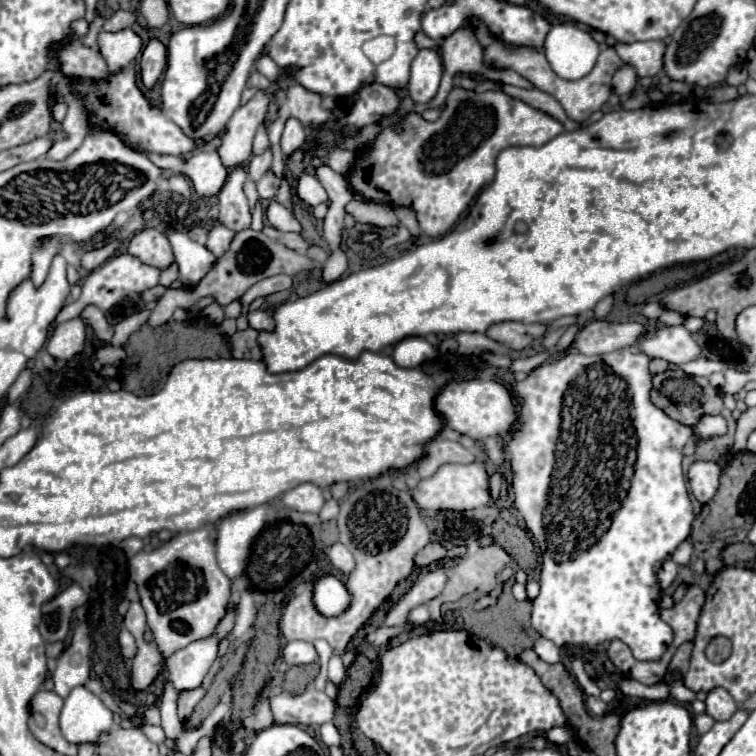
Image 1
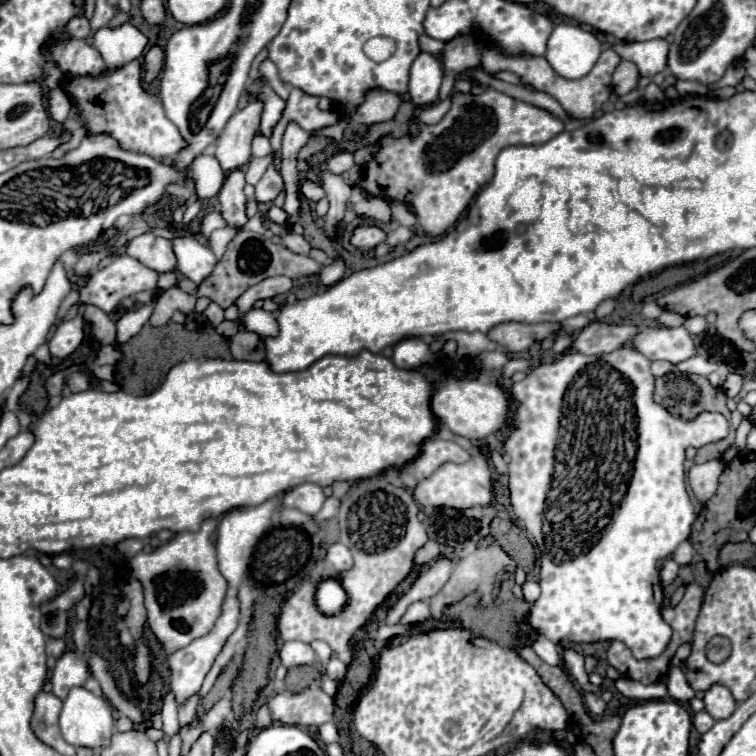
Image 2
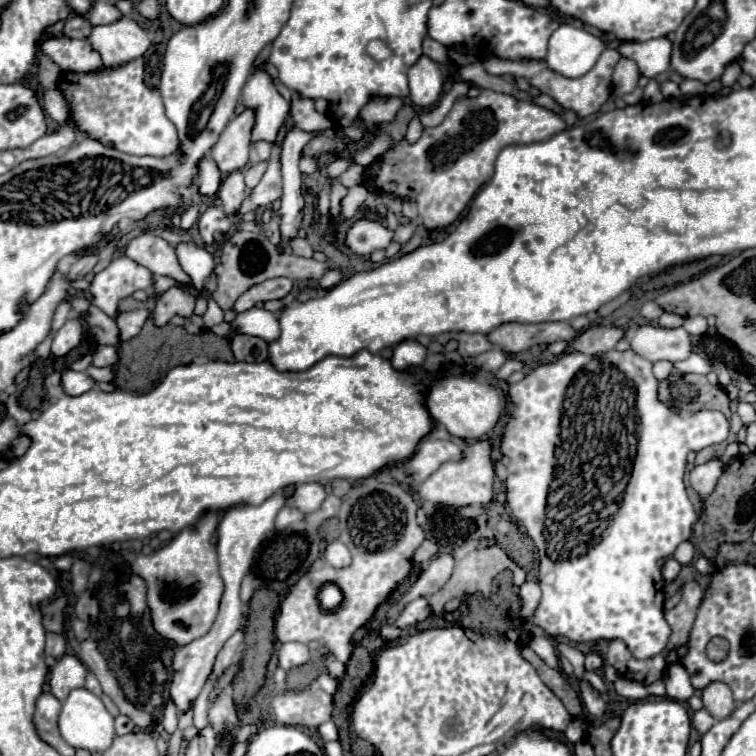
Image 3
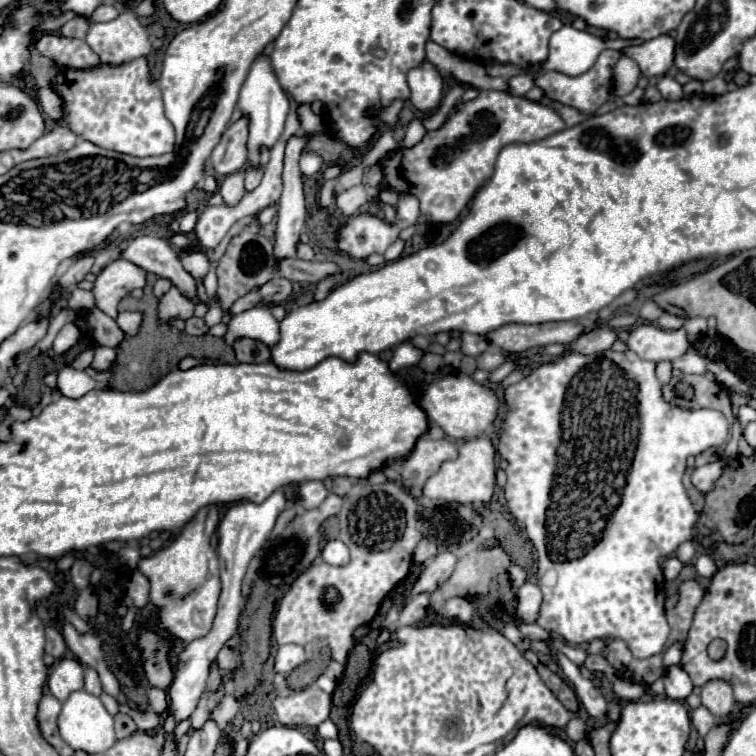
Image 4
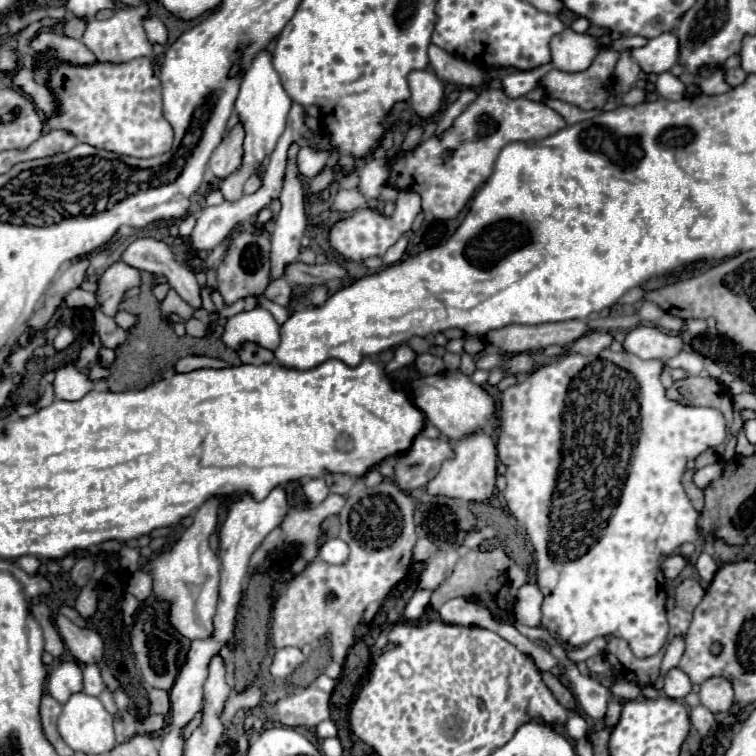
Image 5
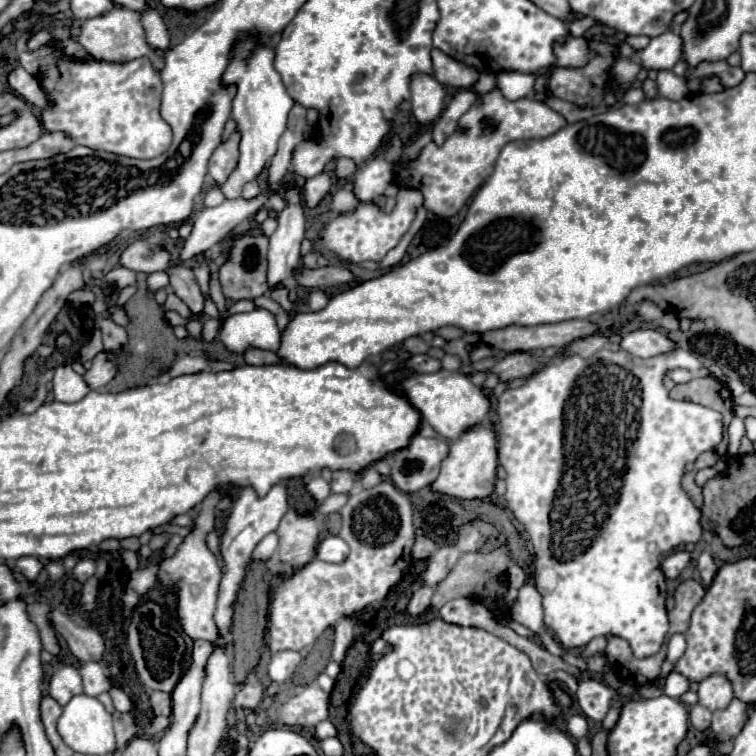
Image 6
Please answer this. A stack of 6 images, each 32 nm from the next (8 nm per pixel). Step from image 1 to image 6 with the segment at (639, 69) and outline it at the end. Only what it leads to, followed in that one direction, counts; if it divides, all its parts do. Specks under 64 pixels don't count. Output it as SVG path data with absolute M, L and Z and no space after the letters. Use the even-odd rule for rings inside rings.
M668 30L658 38L652 38L646 48L636 50L636 56L646 70L670 70L682 56L682 40Z

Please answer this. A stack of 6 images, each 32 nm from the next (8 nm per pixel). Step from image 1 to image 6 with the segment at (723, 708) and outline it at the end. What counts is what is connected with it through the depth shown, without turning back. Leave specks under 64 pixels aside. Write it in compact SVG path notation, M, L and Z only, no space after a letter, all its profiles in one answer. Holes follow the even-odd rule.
M718 674L708 676L698 684L698 698L700 698L700 704L712 712L720 708L728 708L728 704L734 698L732 684L724 676L718 676Z

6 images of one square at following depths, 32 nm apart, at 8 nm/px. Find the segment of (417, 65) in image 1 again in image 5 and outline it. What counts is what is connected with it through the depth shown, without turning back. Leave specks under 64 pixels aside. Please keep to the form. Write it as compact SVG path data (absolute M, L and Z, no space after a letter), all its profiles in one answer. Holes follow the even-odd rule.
M432 68L412 70L408 74L408 84L410 84L410 92L412 92L410 104L422 120L428 120L442 110L444 84Z

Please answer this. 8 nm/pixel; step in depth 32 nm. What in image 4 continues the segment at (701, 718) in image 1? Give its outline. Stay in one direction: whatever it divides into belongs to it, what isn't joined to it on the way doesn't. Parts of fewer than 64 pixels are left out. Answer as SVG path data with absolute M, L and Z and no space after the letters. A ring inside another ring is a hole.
M704 706L692 710L690 720L692 720L692 726L698 730L698 734L700 734L702 738L704 738L704 736L710 732L710 728L716 724L716 718L714 718Z

